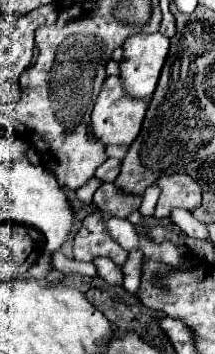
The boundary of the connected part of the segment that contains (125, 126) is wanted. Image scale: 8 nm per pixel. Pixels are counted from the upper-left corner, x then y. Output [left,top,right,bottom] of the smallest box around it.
[91,75,147,145]

